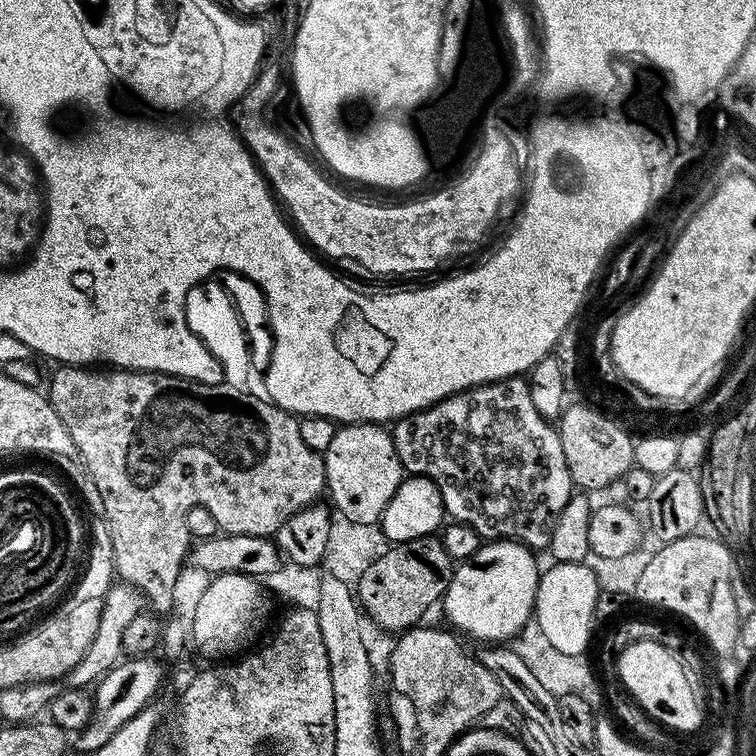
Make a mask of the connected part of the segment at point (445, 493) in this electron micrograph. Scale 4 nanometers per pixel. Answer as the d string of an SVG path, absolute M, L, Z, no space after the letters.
M509 376L506 380L495 380L489 384L478 384L474 388L469 388L456 393L454 396L439 400L431 408L421 408L418 412L411 412L408 416L400 417L391 425L390 431L394 442L394 450L398 450L400 465L404 467L405 473L414 476L425 476L427 480L434 482L434 486L438 486L438 490L442 494L445 513L455 523L470 525L481 538L488 542L494 540L519 540L528 548L539 550L539 548L547 549L551 545L552 527L558 518L558 514L562 514L562 506L566 506L566 502L573 496L574 485L570 478L570 470L566 466L566 454L562 454L560 433L546 417L538 414L538 410L534 406L534 398L530 398L528 386L529 381L520 376Z

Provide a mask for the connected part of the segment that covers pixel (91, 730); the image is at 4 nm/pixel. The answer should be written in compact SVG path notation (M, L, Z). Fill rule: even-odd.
M131 657L113 665L105 676L99 679L97 690L93 693L94 715L87 726L80 732L74 742L81 754L96 751L112 738L120 726L126 724L130 718L143 707L151 703L162 682L162 668L153 657Z

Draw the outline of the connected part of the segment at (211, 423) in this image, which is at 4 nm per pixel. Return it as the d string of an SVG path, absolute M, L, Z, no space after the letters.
M133 368L57 369L46 395L62 418L62 426L74 438L84 471L102 494L102 515L112 543L115 575L145 601L148 599L153 613L172 611L168 589L186 560L190 537L184 519L191 508L210 510L221 533L272 538L293 512L317 503L320 495L325 495L324 458L302 442L300 420L269 399L246 394L235 383L203 384L165 372L135 372Z

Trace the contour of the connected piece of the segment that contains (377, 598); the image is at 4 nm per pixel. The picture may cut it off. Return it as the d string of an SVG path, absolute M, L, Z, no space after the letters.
M435 535L392 544L386 554L365 568L356 583L356 598L361 608L387 632L415 627L430 606L439 603L452 580L454 562Z

